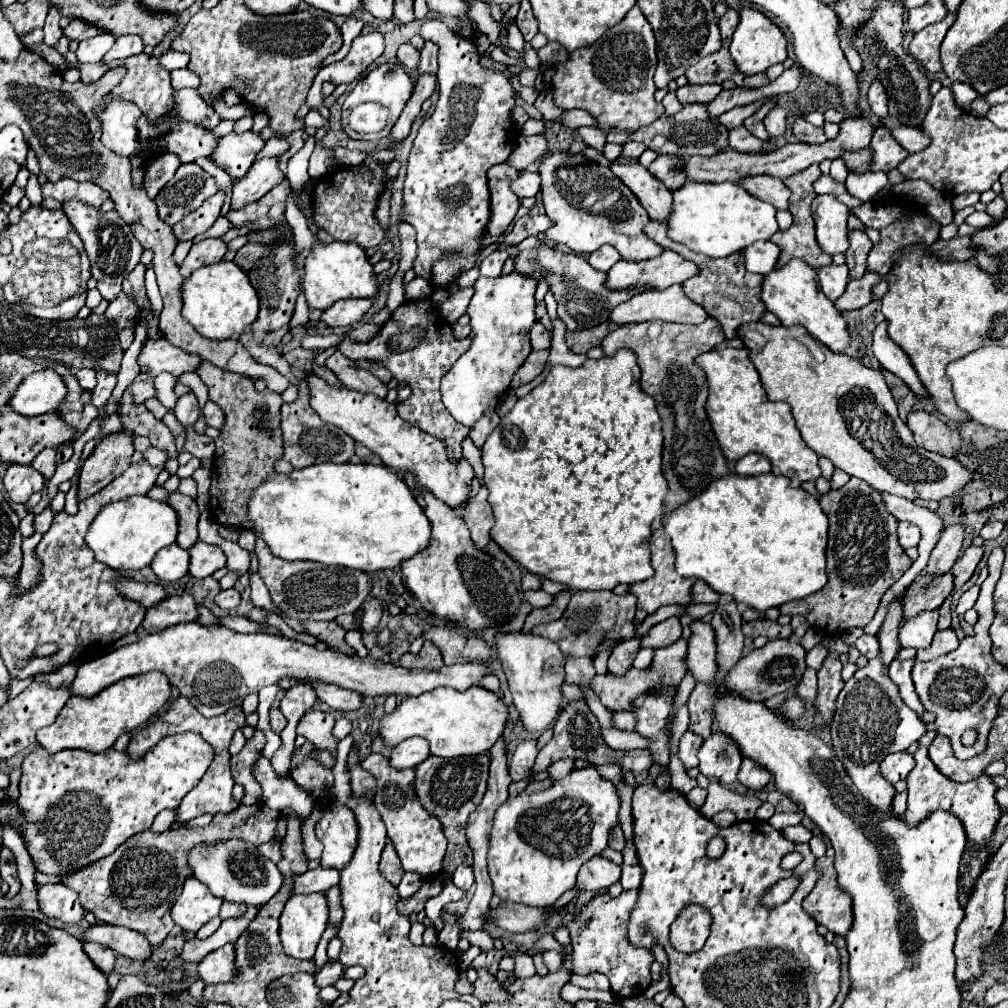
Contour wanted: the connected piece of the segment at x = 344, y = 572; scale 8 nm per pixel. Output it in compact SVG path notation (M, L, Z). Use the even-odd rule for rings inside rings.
M260 536L256 538L256 556L258 574L264 580L274 606L296 620L334 620L338 614L354 614L372 586L368 576L362 572L308 560L282 560L270 552L268 544Z

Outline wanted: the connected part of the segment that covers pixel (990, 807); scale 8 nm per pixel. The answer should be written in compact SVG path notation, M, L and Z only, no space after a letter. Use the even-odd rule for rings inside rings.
M928 730L920 740L918 740L918 750L914 752L914 760L916 766L914 770L906 776L906 784L908 784L908 808L906 808L906 824L916 826L922 820L926 820L932 812L936 810L946 810L950 814L954 814L962 826L966 828L966 836L968 836L968 846L982 846L986 844L996 828L998 818L1002 816L1002 808L998 806L994 794L996 794L996 786L992 782L990 776L982 774L976 780L970 782L954 782L946 776L942 776L942 772L938 772L938 768L934 768L932 760L928 755L928 747L932 740L936 737L934 730Z

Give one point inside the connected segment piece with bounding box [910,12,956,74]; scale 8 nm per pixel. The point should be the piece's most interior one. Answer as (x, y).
(925, 46)

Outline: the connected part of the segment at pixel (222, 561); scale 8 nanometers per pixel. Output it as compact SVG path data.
M198 542L190 550L188 574L192 574L194 578L206 578L224 566L226 566L226 554L222 552L220 546Z

